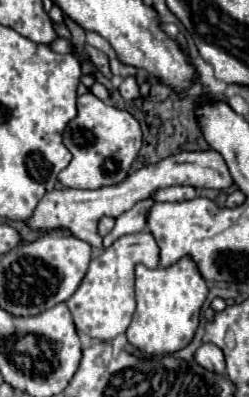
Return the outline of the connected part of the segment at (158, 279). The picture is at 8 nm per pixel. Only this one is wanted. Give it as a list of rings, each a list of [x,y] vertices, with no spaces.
[[[190,257],[180,259],[172,267],[148,269],[136,267],[136,311],[126,331],[128,341],[142,353],[148,355],[170,355],[184,349],[198,327],[200,309],[208,295],[206,281],[198,273]]]

